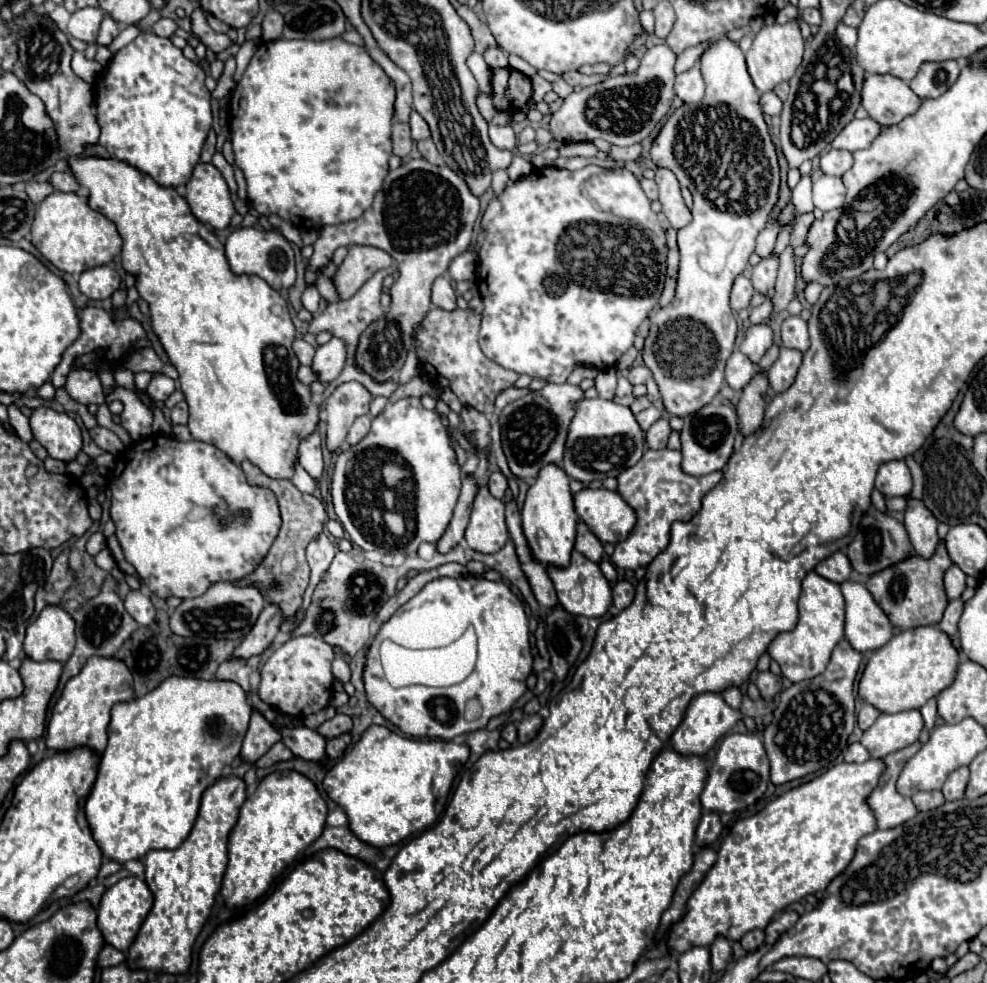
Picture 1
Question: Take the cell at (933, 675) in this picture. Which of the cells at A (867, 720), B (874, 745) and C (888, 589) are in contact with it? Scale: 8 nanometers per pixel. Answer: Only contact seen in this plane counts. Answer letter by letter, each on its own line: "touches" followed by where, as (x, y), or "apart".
A: touches (873, 705)
B: touches (899, 711)
C: touches (917, 626)

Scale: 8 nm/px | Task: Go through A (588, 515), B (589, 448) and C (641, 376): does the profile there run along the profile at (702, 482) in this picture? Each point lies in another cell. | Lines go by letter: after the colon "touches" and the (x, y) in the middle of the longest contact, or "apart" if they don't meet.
A: touches (634, 516)
B: touches (633, 464)
C: apart

